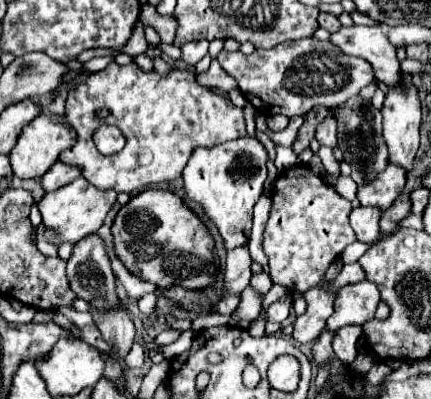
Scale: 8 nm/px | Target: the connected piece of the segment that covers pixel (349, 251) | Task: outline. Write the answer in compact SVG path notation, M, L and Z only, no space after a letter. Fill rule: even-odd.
M356 241L348 245L341 254L341 261L344 264L355 263L370 248L370 245Z

